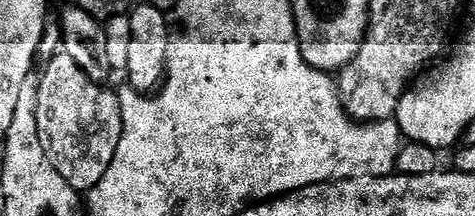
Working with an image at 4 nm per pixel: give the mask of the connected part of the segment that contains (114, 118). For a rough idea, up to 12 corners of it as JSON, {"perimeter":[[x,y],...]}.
{"perimeter":[[63,51],[38,77],[38,139],[78,191],[122,139],[120,98]]}

